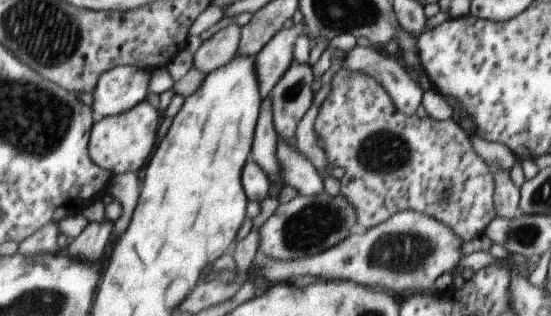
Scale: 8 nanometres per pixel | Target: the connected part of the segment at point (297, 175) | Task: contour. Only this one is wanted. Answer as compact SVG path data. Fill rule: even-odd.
M281 136L279 156L284 168L285 184L297 190L299 195L314 197L324 191L324 180L316 168L299 152L290 147Z

